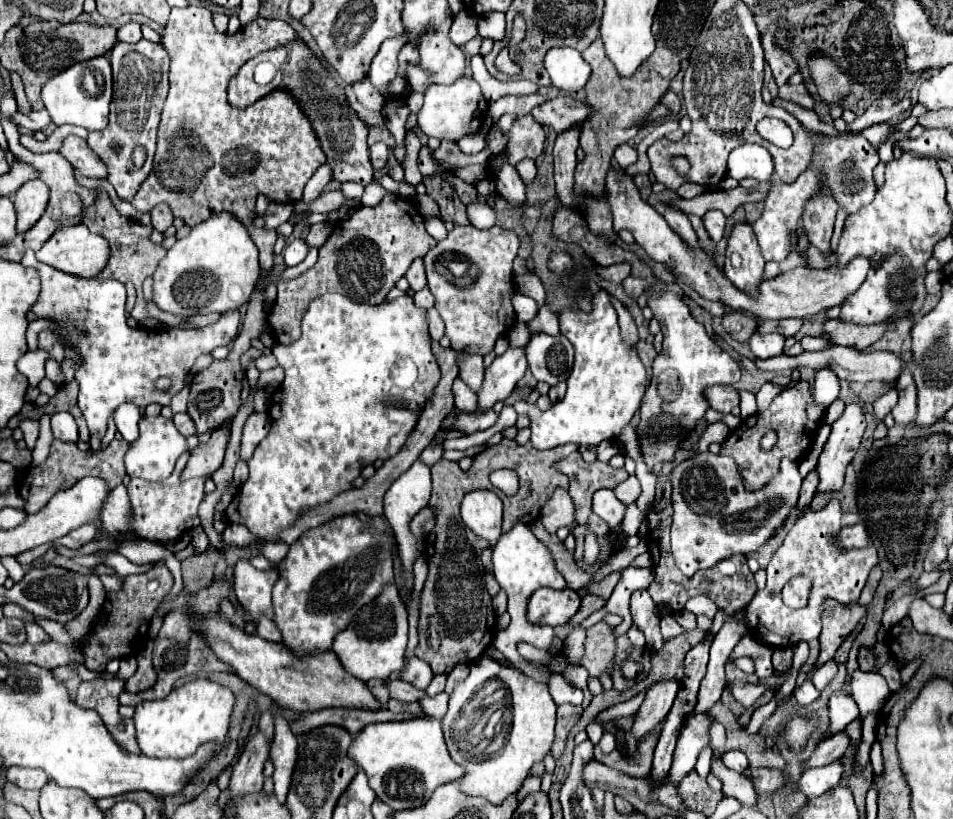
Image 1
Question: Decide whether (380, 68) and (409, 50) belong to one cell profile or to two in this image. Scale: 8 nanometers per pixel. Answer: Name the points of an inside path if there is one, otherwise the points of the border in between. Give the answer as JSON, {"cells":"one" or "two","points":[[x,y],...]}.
{"cells":"two","points":[[398,76],[397,69],[399,68],[399,51],[405,45],[411,42]]}

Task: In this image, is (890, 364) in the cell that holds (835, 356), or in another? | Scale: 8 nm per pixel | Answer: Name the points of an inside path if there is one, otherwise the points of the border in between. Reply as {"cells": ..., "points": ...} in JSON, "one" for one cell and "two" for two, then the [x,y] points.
{"cells":"one","points":[[864,366]]}

